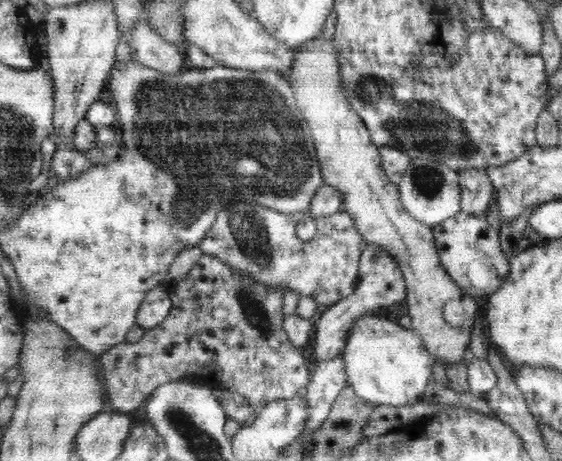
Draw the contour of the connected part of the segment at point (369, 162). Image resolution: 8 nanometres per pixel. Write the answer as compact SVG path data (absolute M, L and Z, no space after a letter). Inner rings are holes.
M319 35L304 44L294 46L292 50L293 61L287 79L294 93L296 106L305 118L311 139L313 139L321 168L321 178L325 180L325 184L337 188L339 194L343 196L341 211L347 212L353 218L357 231L365 238L365 241L369 245L387 250L399 265L408 292L405 300L409 308L408 315L411 317L412 330L421 337L427 352L439 364L446 365L446 367L459 364L463 359L467 359L466 356L469 356L468 348L472 341L471 330L476 323L479 310L477 301L474 296L461 290L445 271L438 256L431 226L422 225L419 220L411 217L403 207L398 184L394 184L384 172L378 146L371 140L371 134L369 134L367 126L363 124L361 116L351 108L349 98L345 98L345 92L340 85L342 75L341 70L339 70L339 48L337 48L337 44L333 40L323 39ZM451 301L462 304L465 310L464 323L445 319L445 307Z

